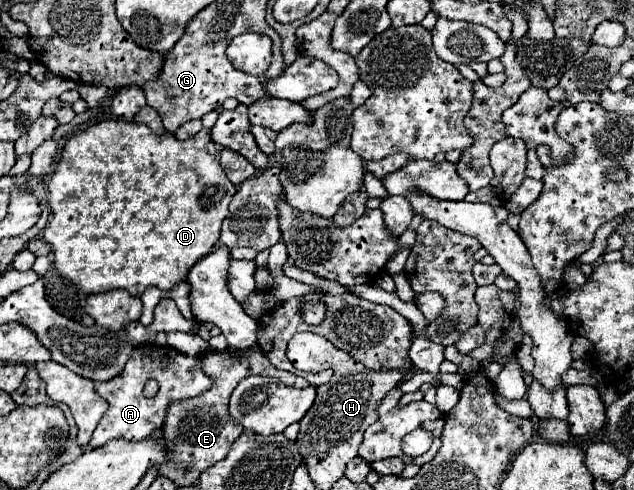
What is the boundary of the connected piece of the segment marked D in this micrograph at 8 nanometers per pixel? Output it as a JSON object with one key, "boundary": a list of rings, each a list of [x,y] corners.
{"boundary":[[[118,119],[96,123],[96,125],[88,127],[86,131],[72,135],[68,139],[68,143],[64,145],[62,157],[60,157],[56,171],[52,173],[50,183],[48,183],[52,217],[44,229],[44,241],[52,249],[54,269],[88,295],[104,293],[104,291],[112,291],[112,289],[126,289],[128,293],[140,297],[144,293],[144,289],[148,289],[148,287],[158,287],[158,289],[168,291],[168,289],[176,287],[180,281],[186,281],[192,265],[216,247],[216,243],[220,239],[220,225],[222,225],[224,217],[228,215],[228,205],[230,205],[232,197],[236,195],[236,187],[228,181],[228,177],[224,175],[224,171],[220,167],[220,161],[218,161],[220,151],[222,151],[222,145],[216,145],[206,133],[200,133],[188,141],[178,141],[172,133],[166,133],[160,137],[160,135],[154,135],[142,123],[126,123],[126,121],[118,121]]]}

